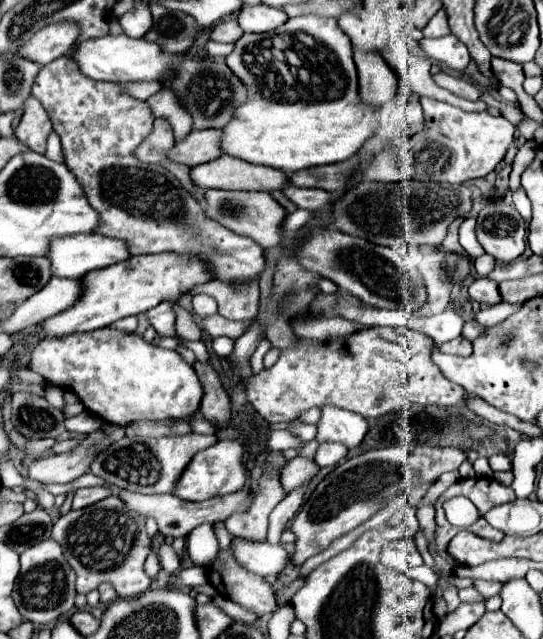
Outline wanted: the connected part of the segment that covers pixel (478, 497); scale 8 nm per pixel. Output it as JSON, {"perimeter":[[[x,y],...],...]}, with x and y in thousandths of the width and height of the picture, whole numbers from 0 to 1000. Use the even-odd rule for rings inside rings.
{"perimeter":[[[855,748],[843,751],[840,757],[832,757],[814,776],[810,782],[829,782],[836,776],[858,776],[873,786],[873,792],[880,795],[884,808],[891,808],[902,795],[932,789],[950,782],[950,773],[943,764],[917,757],[910,748]]]}

